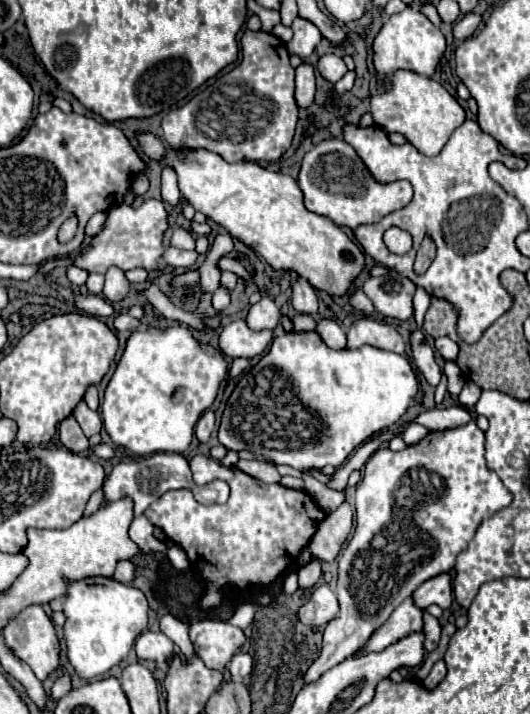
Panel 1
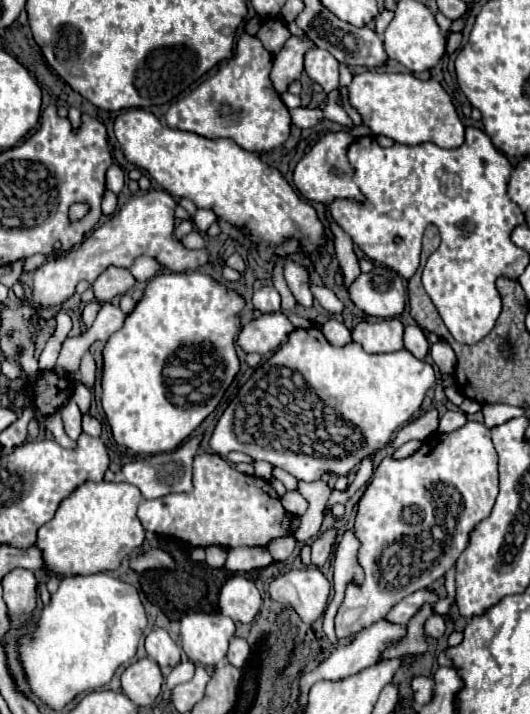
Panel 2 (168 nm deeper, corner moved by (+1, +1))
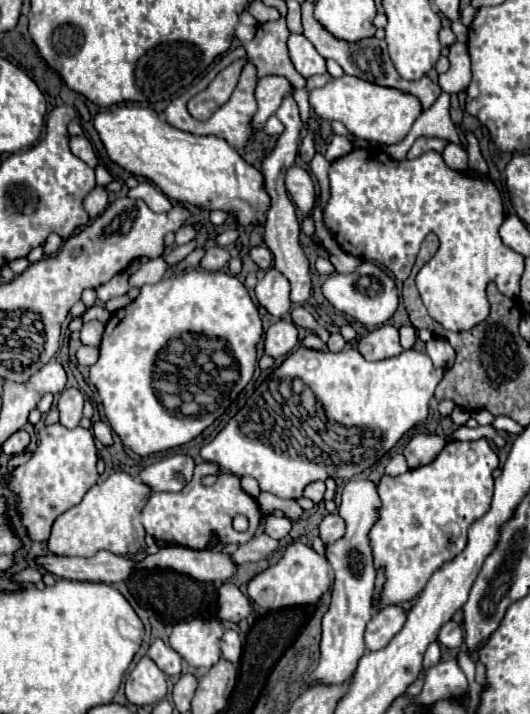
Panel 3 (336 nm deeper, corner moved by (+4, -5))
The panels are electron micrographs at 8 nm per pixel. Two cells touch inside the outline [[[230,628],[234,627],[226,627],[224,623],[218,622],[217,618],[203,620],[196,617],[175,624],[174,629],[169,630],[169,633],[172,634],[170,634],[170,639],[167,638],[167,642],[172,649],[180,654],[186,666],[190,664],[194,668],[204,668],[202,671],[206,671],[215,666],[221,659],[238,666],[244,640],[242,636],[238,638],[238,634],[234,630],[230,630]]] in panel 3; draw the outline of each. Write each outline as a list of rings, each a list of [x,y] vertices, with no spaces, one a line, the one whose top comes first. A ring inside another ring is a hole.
[[[195,618],[182,621],[170,629],[169,646],[172,647],[184,664],[194,668],[209,670],[221,660],[221,639],[226,626],[216,619]]]
[[[226,627],[221,639],[221,659],[230,661],[232,665],[239,665],[241,659],[241,652],[243,651],[244,640],[242,636],[238,638],[238,634],[234,630],[230,630],[234,627]]]

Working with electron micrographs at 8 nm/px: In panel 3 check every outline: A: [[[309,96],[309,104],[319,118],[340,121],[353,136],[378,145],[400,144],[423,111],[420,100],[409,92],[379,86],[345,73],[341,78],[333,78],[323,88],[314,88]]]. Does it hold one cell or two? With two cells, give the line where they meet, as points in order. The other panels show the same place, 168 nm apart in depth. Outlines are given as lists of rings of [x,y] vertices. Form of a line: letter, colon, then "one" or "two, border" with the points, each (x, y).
A: one

